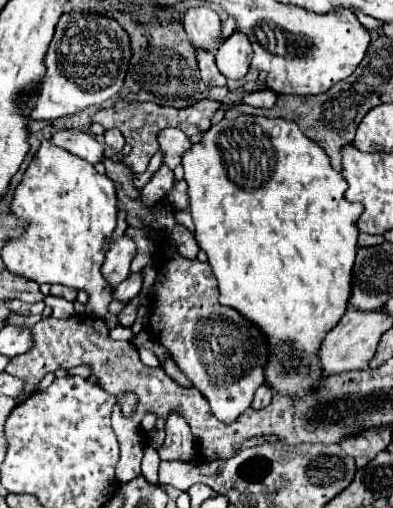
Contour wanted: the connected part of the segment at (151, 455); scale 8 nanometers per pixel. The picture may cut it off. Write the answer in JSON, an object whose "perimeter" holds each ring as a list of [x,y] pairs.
{"perimeter":[[[148,446],[145,450],[144,456],[141,462],[141,473],[145,479],[153,484],[158,485],[158,468],[159,468],[160,458],[157,451]]]}

